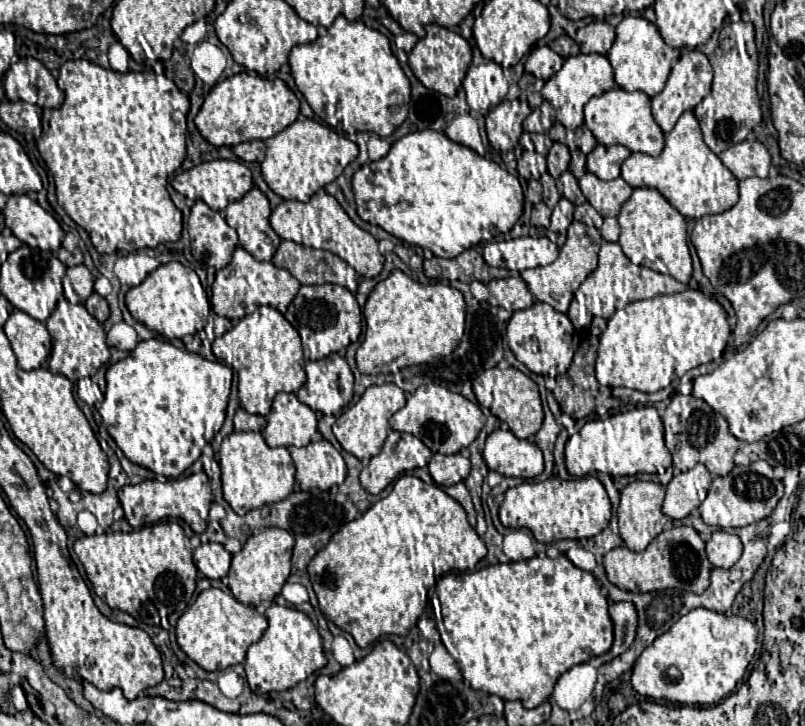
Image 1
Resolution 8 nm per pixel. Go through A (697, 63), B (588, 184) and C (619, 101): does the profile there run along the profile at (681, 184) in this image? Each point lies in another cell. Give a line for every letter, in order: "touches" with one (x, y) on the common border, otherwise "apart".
A: touches (677, 120)
B: touches (626, 182)
C: touches (650, 154)

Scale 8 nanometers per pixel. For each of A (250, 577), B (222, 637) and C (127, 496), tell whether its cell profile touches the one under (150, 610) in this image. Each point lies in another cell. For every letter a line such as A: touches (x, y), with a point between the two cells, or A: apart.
A: apart
B: touches (187, 607)
C: touches (156, 522)

